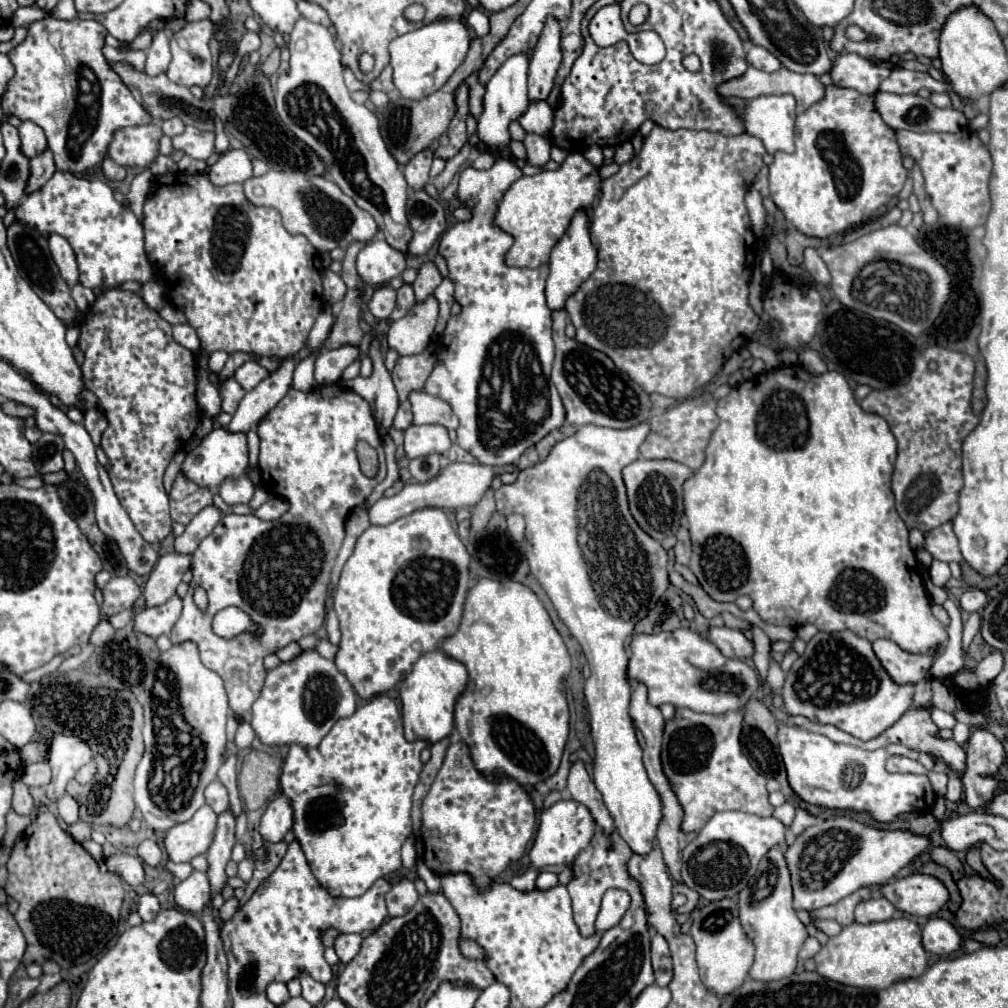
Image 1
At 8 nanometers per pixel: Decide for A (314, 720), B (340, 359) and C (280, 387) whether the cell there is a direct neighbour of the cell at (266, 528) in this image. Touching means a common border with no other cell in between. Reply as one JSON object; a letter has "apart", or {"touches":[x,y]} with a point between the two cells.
{"A":{"touches":[257,697]},"B":{"touches":[329,384]},"C":{"touches":[273,407]}}

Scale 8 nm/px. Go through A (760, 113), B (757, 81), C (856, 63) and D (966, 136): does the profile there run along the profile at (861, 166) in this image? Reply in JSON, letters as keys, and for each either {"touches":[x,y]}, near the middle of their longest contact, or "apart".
{"A":{"touches":[794,139]},"B":{"touches":[813,104]},"C":{"touches":[853,90]},"D":{"touches":[897,145]}}

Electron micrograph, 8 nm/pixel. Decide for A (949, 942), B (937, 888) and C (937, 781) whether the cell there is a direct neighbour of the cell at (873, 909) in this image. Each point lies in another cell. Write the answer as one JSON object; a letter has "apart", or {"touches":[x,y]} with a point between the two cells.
{"A":"apart","B":{"touches":[888,900]},"C":"apart"}

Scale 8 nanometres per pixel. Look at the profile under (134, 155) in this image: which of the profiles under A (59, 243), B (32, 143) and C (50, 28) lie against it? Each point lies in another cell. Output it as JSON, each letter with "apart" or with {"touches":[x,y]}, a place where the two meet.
{"A":"apart","B":"apart","C":{"touches":[120,128]}}

